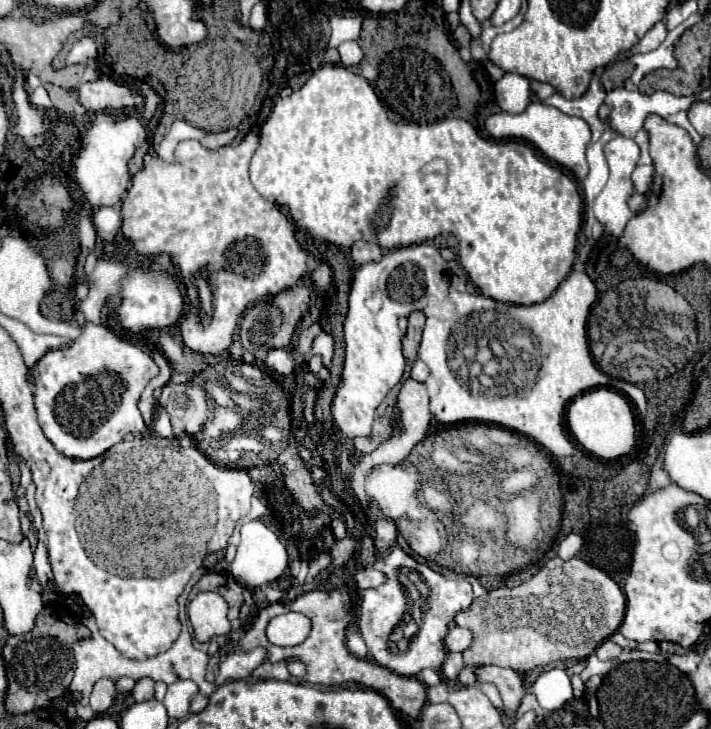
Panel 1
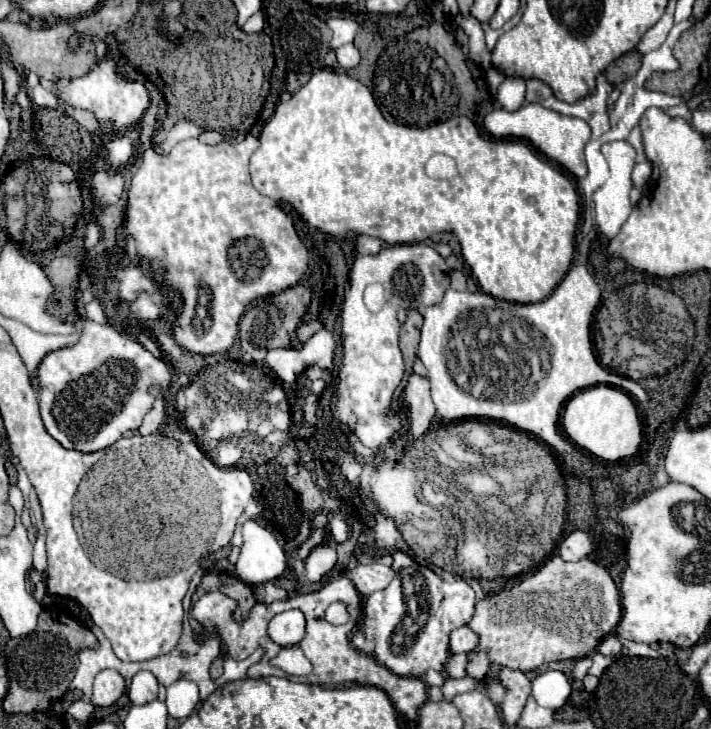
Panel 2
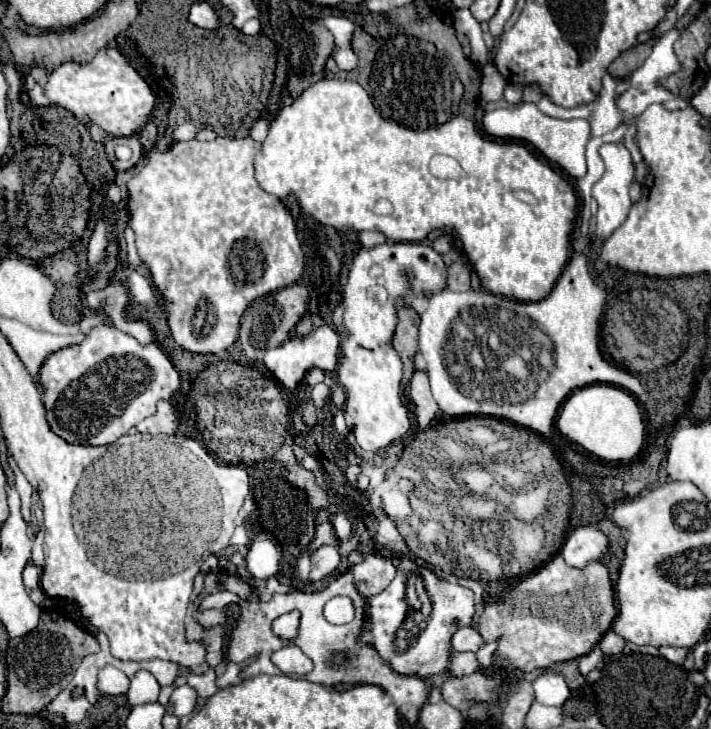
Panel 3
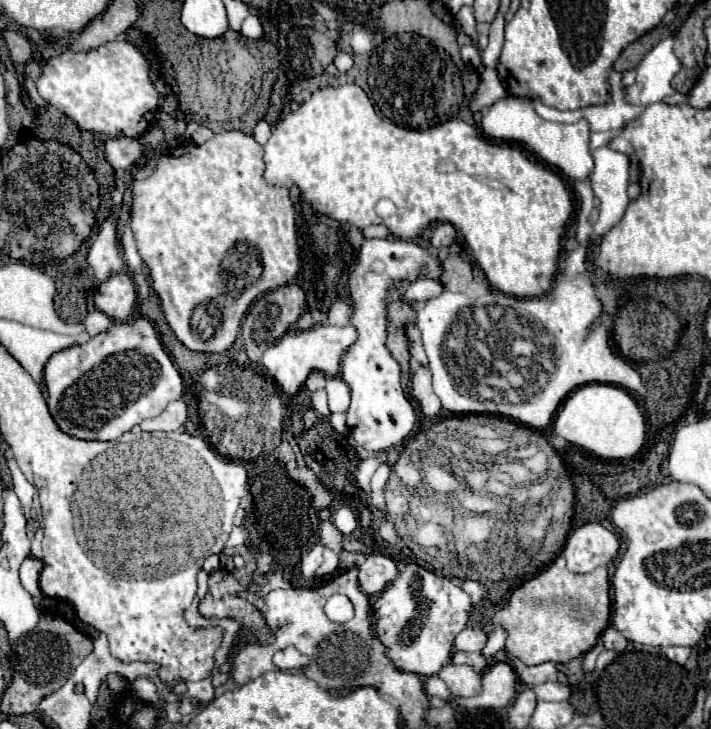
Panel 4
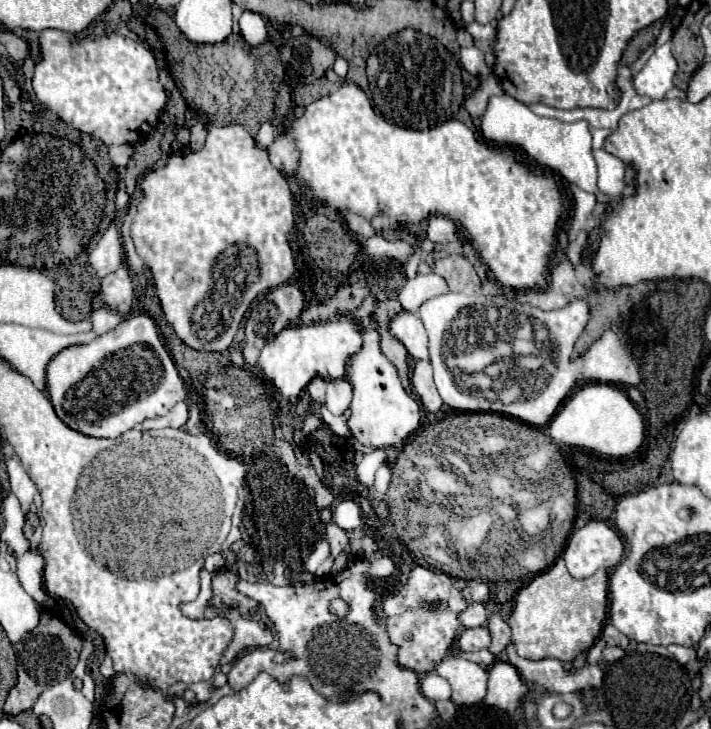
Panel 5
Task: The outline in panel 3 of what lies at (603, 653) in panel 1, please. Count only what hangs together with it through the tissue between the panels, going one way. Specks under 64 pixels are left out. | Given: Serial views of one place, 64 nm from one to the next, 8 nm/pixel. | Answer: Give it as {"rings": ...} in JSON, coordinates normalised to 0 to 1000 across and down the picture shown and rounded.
{"rings":[[[855,864],[844,881],[844,892],[852,897],[852,900],[869,900],[875,897],[875,889],[878,889],[878,875],[875,872],[866,872],[866,867]]]}

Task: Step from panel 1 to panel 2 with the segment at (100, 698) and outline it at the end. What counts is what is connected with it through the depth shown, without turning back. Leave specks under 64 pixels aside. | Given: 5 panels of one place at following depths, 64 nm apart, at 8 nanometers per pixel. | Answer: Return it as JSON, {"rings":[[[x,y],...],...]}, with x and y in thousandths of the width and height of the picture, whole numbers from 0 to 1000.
{"rings":[[[146,919],[132,933],[132,952],[127,963],[141,971],[158,968],[172,955],[174,944],[177,944],[177,933],[163,919]]]}

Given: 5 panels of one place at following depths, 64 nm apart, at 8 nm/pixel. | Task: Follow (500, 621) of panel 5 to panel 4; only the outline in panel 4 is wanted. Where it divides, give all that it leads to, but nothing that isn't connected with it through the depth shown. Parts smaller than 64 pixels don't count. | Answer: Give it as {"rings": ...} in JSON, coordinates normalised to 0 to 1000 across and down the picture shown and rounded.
{"rings":[[[698,861],[698,864],[686,872],[684,886],[678,889],[678,900],[681,900],[684,905],[692,905],[692,900],[695,900],[700,892],[709,889],[709,878],[712,878],[712,867],[709,867],[709,861]]]}

